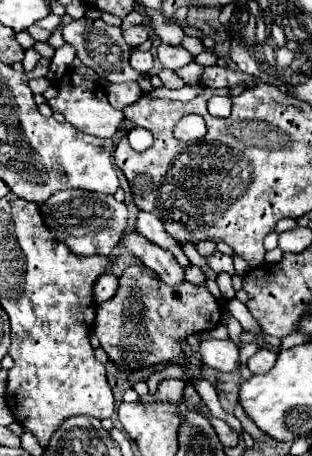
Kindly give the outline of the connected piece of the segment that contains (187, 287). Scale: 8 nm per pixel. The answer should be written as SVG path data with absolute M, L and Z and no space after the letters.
M135 264L135 266L129 266L121 274L119 288L117 288L115 296L111 300L107 300L105 304L97 306L93 330L113 362L117 362L123 368L135 370L139 366L149 366L155 362L171 362L173 358L177 358L181 354L179 338L185 338L195 332L205 332L205 330L217 328L221 314L223 314L223 306L205 286L195 286L187 280L183 280L177 286L167 286L147 266Z

